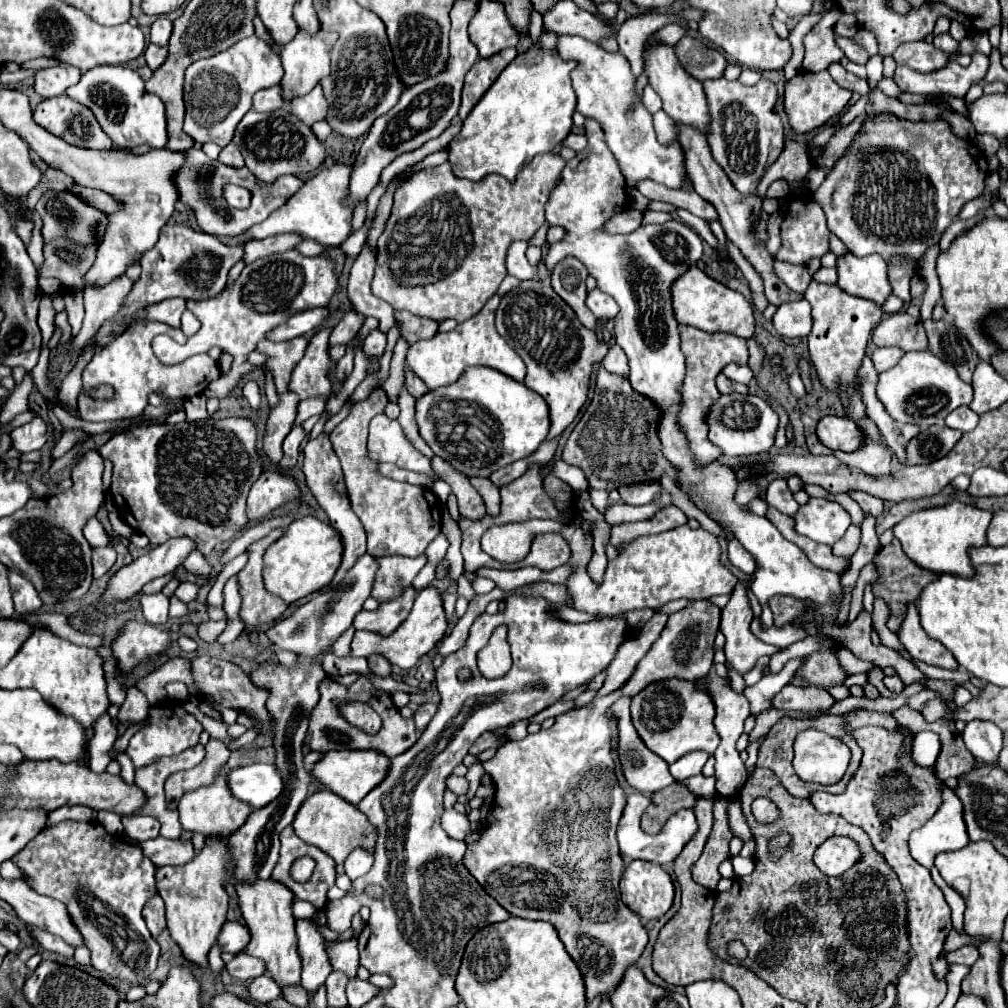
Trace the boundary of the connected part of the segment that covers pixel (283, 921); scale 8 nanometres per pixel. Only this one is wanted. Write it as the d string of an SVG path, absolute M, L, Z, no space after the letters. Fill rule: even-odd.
M256 879L256 883L246 883L238 881L236 883L236 893L238 893L238 905L244 915L244 921L252 933L252 941L244 949L244 953L260 957L266 961L268 973L276 979L276 983L282 985L292 985L300 983L300 973L302 973L302 959L298 953L298 935L294 929L294 915L292 915L292 903L294 903L294 893L280 881L276 879Z

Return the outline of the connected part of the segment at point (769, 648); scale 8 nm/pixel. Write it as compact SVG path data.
M738 581L734 591L730 593L730 601L722 609L722 625L720 625L720 629L726 631L726 647L724 647L726 659L742 675L754 667L758 657L782 651L780 647L758 641L750 633L750 621L752 621L752 607L748 599L750 583L752 581Z

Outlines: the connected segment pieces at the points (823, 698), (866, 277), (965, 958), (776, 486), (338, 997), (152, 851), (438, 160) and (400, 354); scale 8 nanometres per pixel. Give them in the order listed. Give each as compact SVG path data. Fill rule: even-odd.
M786 685L780 693L776 693L772 697L772 705L776 709L782 711L806 711L808 715L816 717L818 711L826 711L836 699L820 689L820 687L794 687L794 685Z
M846 253L838 259L838 287L848 295L870 299L880 307L892 295L886 261L880 255L854 257Z
M967 945L951 953L944 953L942 951L940 955L951 963L963 964L970 967L978 959L979 952L975 947Z
M786 479L772 481L768 487L768 493L766 493L766 499L770 505L780 509L784 515L794 515L794 511L798 509L798 503L786 485Z
M332 971L326 979L326 989L328 989L328 1005L332 1007L348 1007L345 993L348 975L342 971Z
M156 837L140 843L144 855L152 859L156 867L164 865L186 865L188 861L194 859L194 845L192 841L184 839L166 839L166 837Z
M442 149L442 151L438 151L438 153L428 155L424 161L416 163L416 165L412 167L412 171L420 171L420 169L426 169L426 167L436 167L436 165L442 165L442 163L446 163L446 161L448 161L448 153L446 153L446 149Z
M398 339L396 347L394 347L392 363L390 363L390 377L382 387L392 403L398 401L400 389L404 387L404 357L406 357L406 351L408 351L408 343L404 339Z

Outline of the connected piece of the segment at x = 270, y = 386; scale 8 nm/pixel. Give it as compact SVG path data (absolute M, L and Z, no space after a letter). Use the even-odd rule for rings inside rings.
M264 367L262 371L266 373L265 395L268 399L270 409L272 409L272 407L275 407L278 404L279 401L278 393L273 381L273 377L272 375L270 375L270 371L268 371L268 367Z

